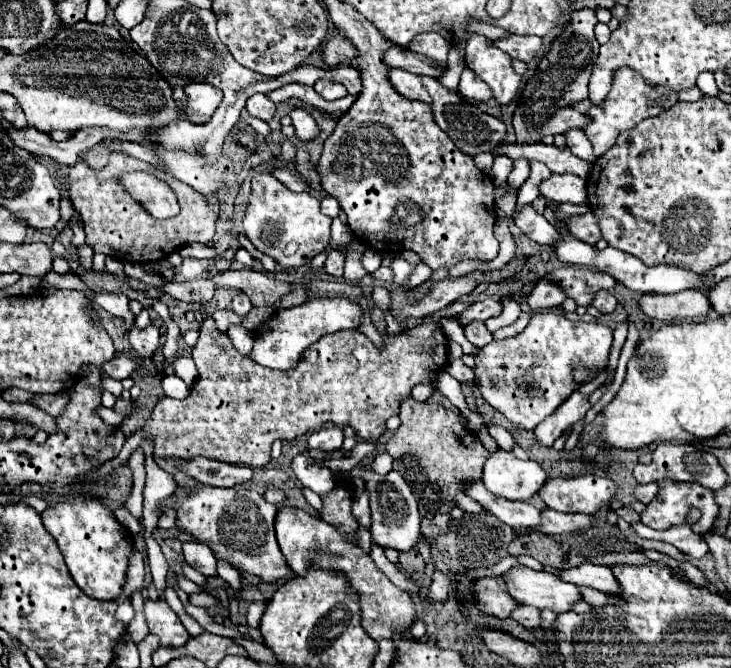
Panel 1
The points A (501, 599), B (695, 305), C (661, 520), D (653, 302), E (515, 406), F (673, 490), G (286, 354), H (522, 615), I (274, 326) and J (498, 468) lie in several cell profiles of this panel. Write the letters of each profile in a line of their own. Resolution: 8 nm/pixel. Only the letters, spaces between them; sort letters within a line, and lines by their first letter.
A
B D
C F
E
G I
H
J

